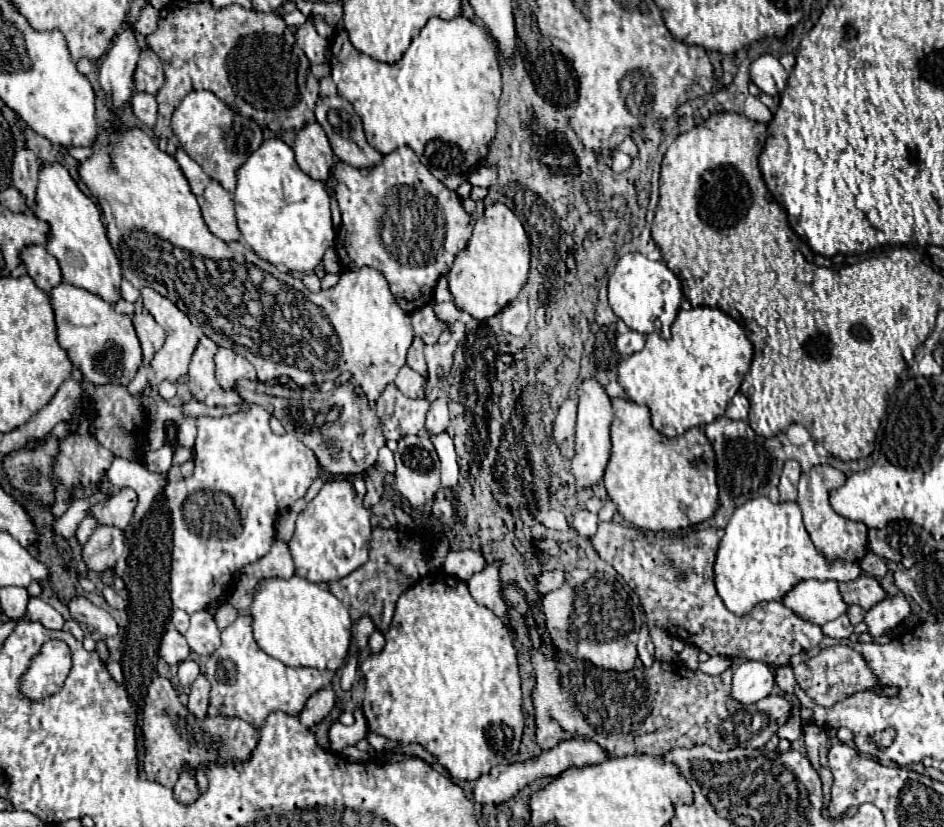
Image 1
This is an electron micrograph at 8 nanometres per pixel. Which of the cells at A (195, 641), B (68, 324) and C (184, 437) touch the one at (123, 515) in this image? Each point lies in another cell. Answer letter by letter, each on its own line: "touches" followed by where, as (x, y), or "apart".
A: apart
B: apart
C: apart

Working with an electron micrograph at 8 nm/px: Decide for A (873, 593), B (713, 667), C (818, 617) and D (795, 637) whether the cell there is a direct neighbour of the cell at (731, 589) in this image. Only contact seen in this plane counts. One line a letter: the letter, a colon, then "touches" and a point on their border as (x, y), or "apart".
A: touches (850, 580)
B: apart
C: touches (808, 579)
D: touches (718, 591)

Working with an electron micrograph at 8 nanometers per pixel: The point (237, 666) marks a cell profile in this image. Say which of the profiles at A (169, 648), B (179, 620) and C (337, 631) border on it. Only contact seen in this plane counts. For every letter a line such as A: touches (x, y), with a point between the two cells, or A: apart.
A: apart
B: apart
C: touches (277, 658)

